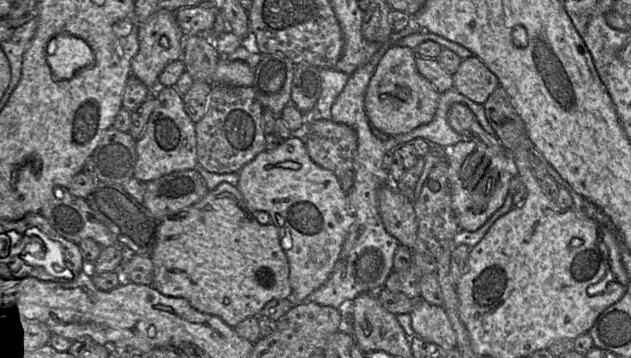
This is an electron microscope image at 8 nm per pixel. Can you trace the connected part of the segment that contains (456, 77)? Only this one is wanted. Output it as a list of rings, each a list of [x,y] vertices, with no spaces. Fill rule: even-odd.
[[[477,56],[462,59],[453,74],[454,88],[472,101],[484,104],[499,86],[496,75]]]

